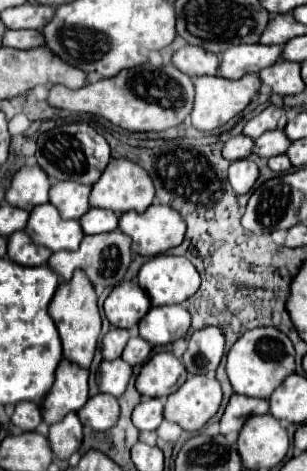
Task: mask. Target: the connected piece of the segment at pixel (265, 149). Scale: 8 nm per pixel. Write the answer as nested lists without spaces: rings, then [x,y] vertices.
[[[281,129],[267,131],[259,139],[255,139],[253,153],[269,159],[269,157],[275,157],[275,155],[283,155],[289,149],[289,145],[291,145],[291,141],[287,139],[287,135]]]

